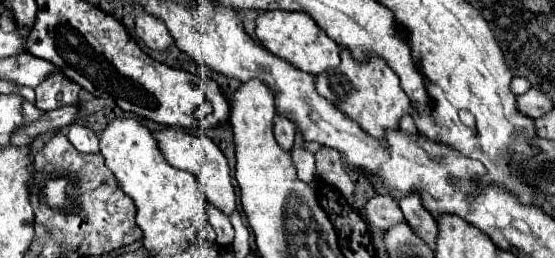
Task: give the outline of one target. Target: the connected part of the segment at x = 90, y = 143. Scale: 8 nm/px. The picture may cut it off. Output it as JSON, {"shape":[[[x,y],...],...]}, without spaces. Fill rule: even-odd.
{"shape":[[[70,126],[68,140],[82,154],[94,154],[94,152],[98,152],[98,136],[88,126]]]}

